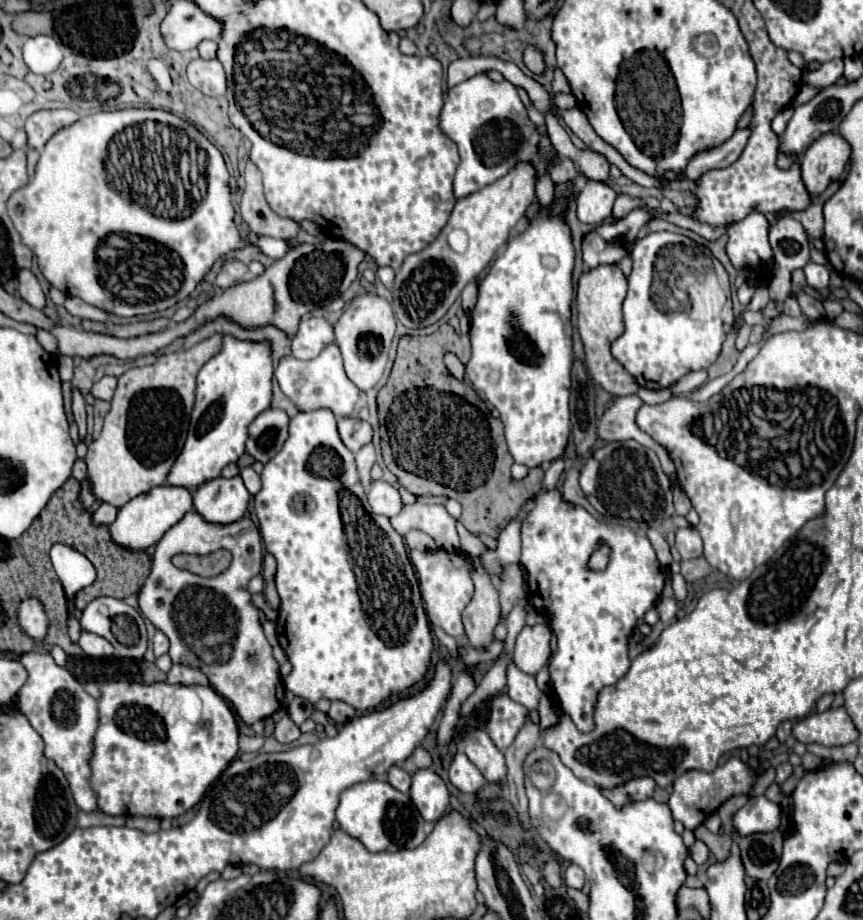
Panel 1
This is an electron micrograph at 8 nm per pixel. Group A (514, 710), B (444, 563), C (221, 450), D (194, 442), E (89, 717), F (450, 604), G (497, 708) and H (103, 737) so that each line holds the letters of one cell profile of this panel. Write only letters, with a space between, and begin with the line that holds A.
A G
B F
C D
E
H

